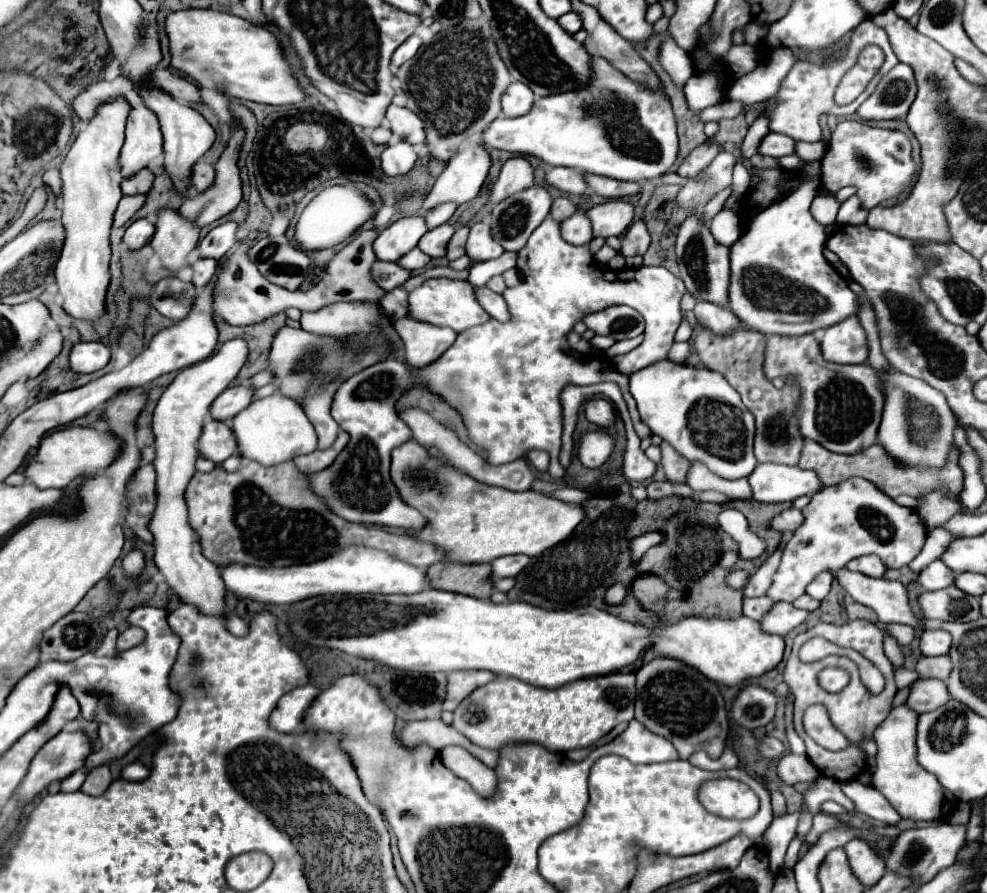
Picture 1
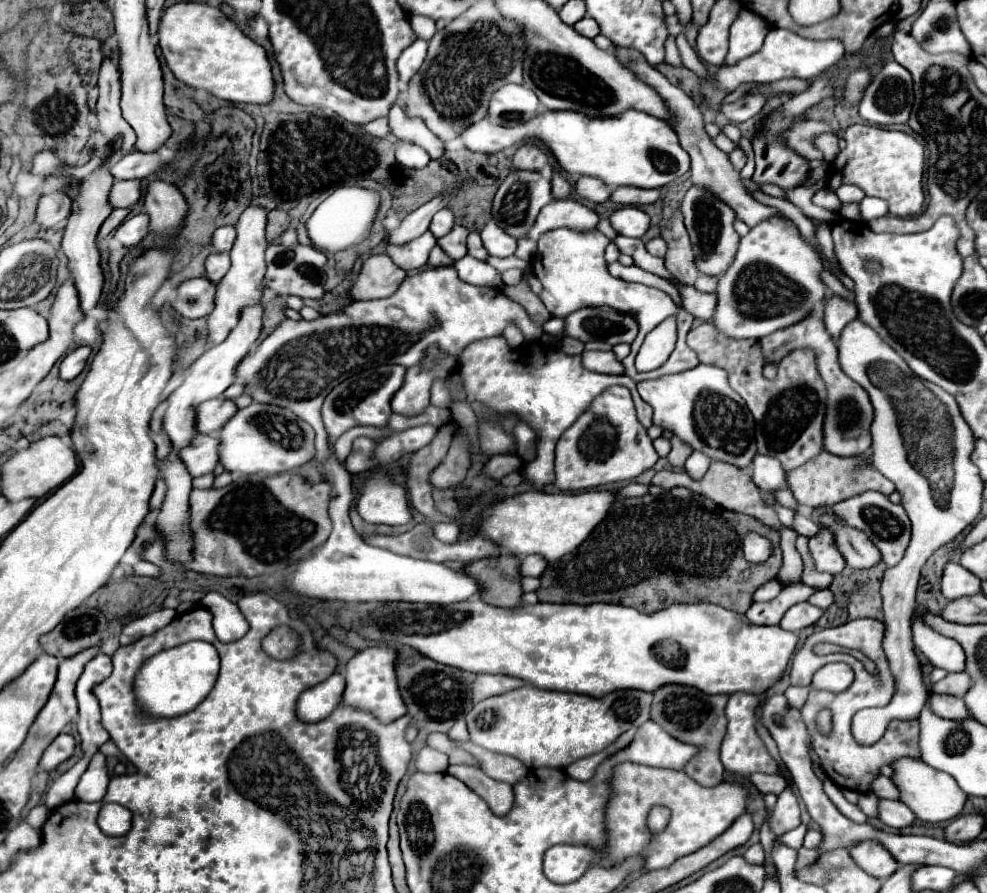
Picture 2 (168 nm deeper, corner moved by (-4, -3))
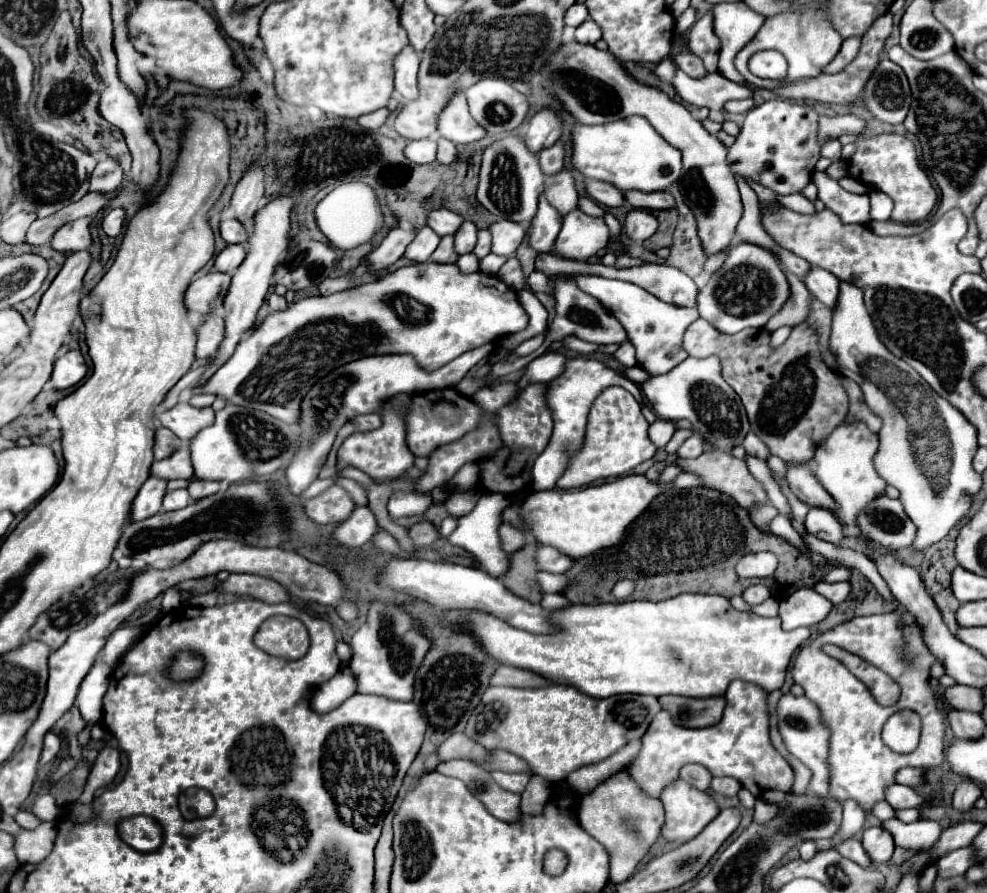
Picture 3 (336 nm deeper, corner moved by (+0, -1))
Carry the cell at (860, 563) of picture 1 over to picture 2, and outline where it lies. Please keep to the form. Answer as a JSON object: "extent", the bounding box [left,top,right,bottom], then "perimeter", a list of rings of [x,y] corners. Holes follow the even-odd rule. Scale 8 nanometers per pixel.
{"extent":[820,517,882,569],"perimeter":[[[822,517],[820,523],[834,531],[838,549],[844,555],[848,567],[852,567],[852,569],[872,569],[882,561],[880,551],[870,543],[870,539],[862,531],[846,527],[842,521],[832,519],[832,517]]]}

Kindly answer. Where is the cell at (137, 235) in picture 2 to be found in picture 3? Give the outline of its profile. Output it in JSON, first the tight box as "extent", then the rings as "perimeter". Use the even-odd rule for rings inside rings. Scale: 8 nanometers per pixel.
{"extent":[102,209,124,237],"perimeter":[[[112,209],[104,219],[102,219],[102,229],[110,237],[118,237],[124,227],[124,209]]]}

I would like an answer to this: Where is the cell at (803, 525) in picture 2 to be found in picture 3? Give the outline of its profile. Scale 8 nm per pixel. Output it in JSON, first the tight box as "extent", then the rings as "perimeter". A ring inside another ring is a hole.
{"extent":[804,507,844,543],"perimeter":[[[812,507],[806,515],[804,525],[812,535],[818,535],[824,541],[840,543],[844,539],[844,525],[832,509]]]}

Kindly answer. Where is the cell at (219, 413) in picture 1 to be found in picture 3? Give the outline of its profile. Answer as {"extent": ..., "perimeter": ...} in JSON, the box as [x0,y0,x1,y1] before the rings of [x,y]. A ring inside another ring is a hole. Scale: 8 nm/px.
{"extent":[158,403,214,441],"perimeter":[[[178,403],[172,409],[160,413],[158,419],[176,437],[180,437],[182,441],[190,441],[194,439],[198,429],[208,427],[214,421],[214,411],[210,407],[198,409],[198,407],[192,407],[190,403]]]}

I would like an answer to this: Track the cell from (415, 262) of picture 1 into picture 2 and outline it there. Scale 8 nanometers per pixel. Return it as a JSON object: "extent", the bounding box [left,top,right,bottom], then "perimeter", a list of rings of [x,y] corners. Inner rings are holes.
{"extent":[428,245,454,267],"perimeter":[[[438,245],[430,251],[428,257],[428,265],[430,267],[442,267],[442,265],[452,265],[454,261],[450,261],[450,257],[446,257],[446,253],[442,253],[442,249],[438,249]]]}

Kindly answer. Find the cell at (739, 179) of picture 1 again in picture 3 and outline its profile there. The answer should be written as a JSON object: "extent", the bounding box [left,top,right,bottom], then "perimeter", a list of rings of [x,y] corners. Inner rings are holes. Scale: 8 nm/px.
{"extent":[672,69,752,123],"perimeter":[[[676,69],[672,85],[684,103],[694,107],[708,107],[710,119],[717,123],[725,121],[723,111],[726,101],[752,97],[748,87],[728,81],[720,73],[708,73],[704,79],[692,79],[684,71]]]}

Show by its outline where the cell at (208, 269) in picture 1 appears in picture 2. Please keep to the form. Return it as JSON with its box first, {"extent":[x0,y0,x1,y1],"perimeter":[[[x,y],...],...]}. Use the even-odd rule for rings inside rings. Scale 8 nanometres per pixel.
{"extent":[206,253,230,283],"perimeter":[[[212,253],[206,259],[206,277],[214,283],[218,283],[226,271],[230,269],[230,257],[228,253]]]}

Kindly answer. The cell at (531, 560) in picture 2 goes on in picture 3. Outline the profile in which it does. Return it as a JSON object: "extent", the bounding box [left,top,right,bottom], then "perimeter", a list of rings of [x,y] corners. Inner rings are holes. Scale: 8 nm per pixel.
{"extent":[538,547,574,573],"perimeter":[[[540,547],[538,549],[538,569],[540,571],[548,571],[548,573],[564,573],[574,565],[574,557],[564,555],[562,551],[558,551],[556,547]]]}

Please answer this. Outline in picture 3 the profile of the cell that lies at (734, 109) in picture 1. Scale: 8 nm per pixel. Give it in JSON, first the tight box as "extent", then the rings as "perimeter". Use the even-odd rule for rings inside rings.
{"extent":[726,99,754,113],"perimeter":[[[742,99],[742,101],[728,101],[726,103],[726,111],[728,113],[746,113],[746,111],[750,111],[754,107],[754,101],[752,99]]]}

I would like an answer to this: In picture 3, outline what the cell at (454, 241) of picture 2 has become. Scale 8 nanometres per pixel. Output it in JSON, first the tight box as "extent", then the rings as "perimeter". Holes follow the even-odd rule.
{"extent":[454,221,478,255],"perimeter":[[[464,221],[462,227],[458,229],[458,235],[454,235],[456,253],[458,255],[470,253],[474,249],[474,245],[476,245],[476,237],[478,237],[478,227],[472,221]]]}

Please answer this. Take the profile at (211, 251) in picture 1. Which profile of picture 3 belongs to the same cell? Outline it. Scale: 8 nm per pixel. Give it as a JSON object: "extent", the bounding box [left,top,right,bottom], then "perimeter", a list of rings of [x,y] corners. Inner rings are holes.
{"extent":[220,219,248,243],"perimeter":[[[224,219],[220,223],[220,235],[226,243],[242,243],[248,239],[248,231],[238,219]]]}

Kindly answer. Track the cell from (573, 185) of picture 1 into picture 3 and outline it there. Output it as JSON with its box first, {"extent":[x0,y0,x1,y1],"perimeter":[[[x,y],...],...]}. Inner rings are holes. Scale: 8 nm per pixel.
{"extent":[586,181,624,207],"perimeter":[[[588,181],[586,193],[588,193],[588,197],[592,197],[596,203],[600,203],[604,207],[622,207],[624,205],[624,193],[606,181]]]}

